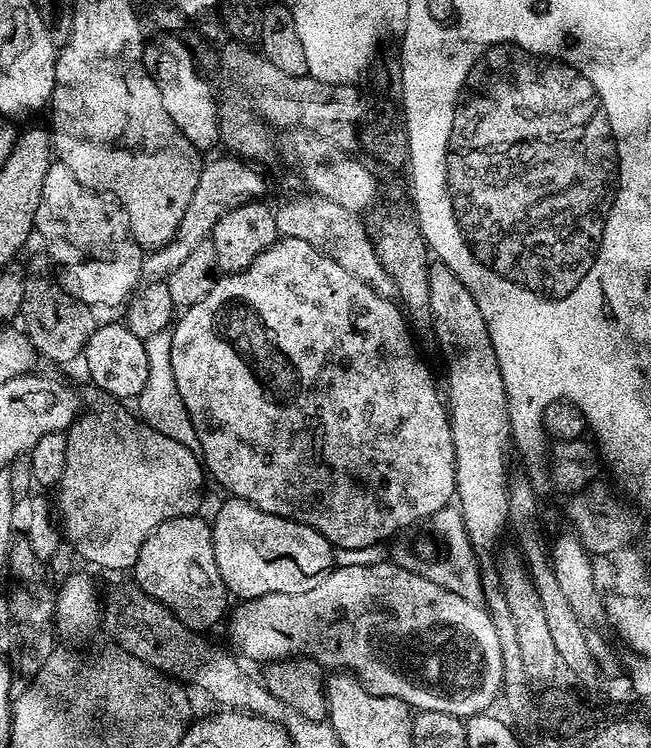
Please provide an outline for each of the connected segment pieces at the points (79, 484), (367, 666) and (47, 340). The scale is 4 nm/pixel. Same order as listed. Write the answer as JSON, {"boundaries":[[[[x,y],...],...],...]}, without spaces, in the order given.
{"boundaries":[[[[104,402],[101,408],[92,408],[81,411],[76,417],[75,422],[68,427],[66,433],[68,441],[66,442],[66,470],[68,473],[60,479],[58,491],[60,491],[60,520],[62,525],[62,536],[78,555],[84,560],[89,560],[92,564],[97,564],[100,568],[109,568],[112,572],[131,570],[138,558],[138,550],[142,550],[142,542],[162,526],[162,522],[170,522],[170,518],[179,516],[195,516],[201,511],[200,499],[204,496],[204,480],[206,481],[206,469],[202,463],[201,457],[192,453],[182,443],[168,438],[166,434],[159,433],[152,429],[150,425],[145,424],[139,415],[127,412],[127,407],[121,406],[116,402]]],[[[385,562],[378,565],[366,566],[337,566],[332,569],[331,574],[323,580],[314,590],[306,590],[306,594],[266,594],[253,600],[241,600],[231,609],[227,617],[228,640],[232,643],[231,651],[237,657],[248,660],[291,660],[298,656],[305,656],[313,664],[320,665],[325,670],[343,670],[352,673],[369,692],[376,696],[389,696],[398,698],[409,708],[421,712],[441,712],[451,716],[467,718],[478,716],[489,711],[492,703],[497,703],[503,686],[502,650],[498,630],[492,621],[492,613],[487,607],[468,602],[461,595],[446,590],[444,586],[438,586],[430,578],[423,575],[420,570],[401,567],[396,562]]],[[[41,254],[32,260],[36,269],[29,271],[24,278],[26,294],[22,309],[23,327],[32,339],[32,345],[41,357],[53,360],[56,364],[68,364],[81,359],[90,334],[98,327],[97,313],[89,305],[76,300],[64,289],[63,283],[48,273],[49,257]]]]}

